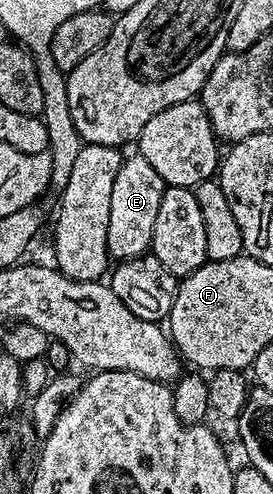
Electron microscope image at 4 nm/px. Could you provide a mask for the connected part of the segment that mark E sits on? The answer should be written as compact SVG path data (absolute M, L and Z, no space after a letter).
M139 154L126 155L119 166L119 174L115 174L115 186L111 186L111 218L107 222L107 246L110 257L114 261L133 260L136 256L146 255L152 249L155 234L155 218L159 215L159 202L163 202L163 194L167 187L159 173L151 167L151 162Z

